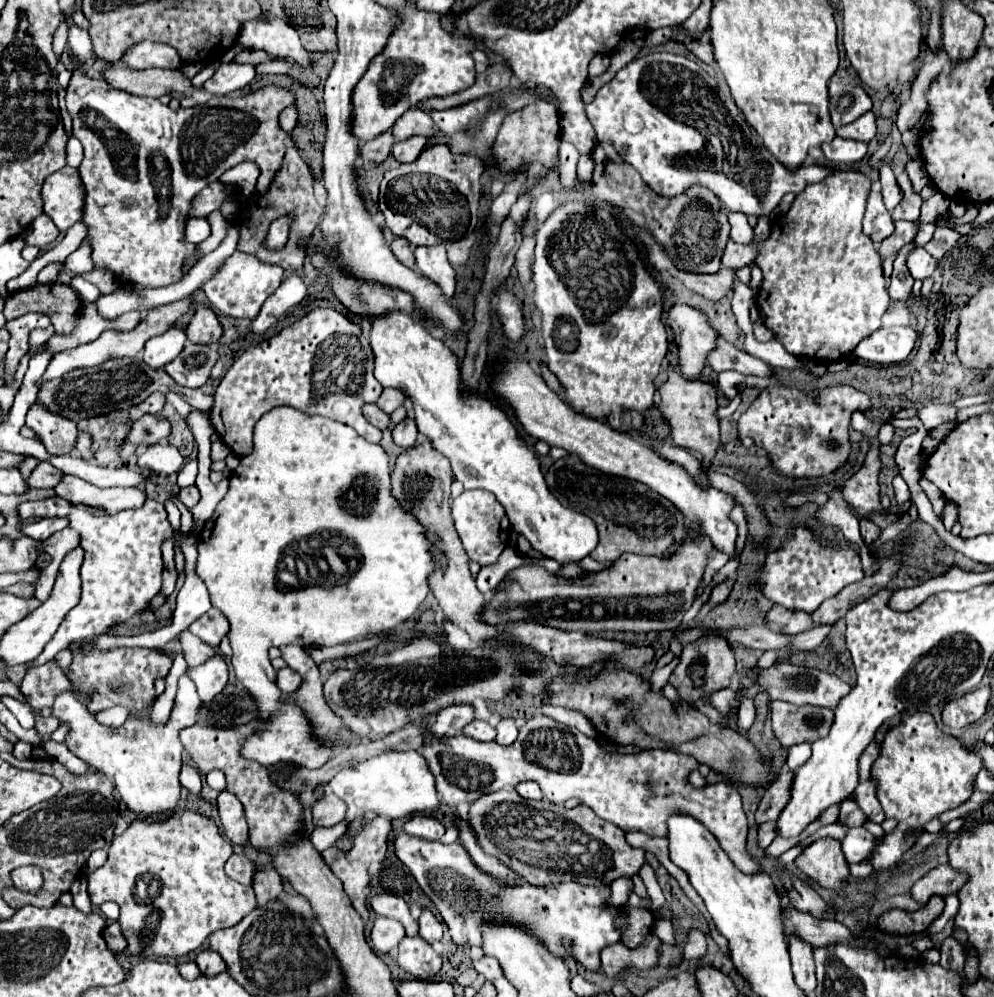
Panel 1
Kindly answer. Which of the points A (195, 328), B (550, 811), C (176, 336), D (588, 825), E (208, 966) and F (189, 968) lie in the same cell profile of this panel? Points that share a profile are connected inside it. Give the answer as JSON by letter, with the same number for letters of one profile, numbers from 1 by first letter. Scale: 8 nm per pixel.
{"A":1,"B":2,"C":3,"D":2,"E":4,"F":5}

